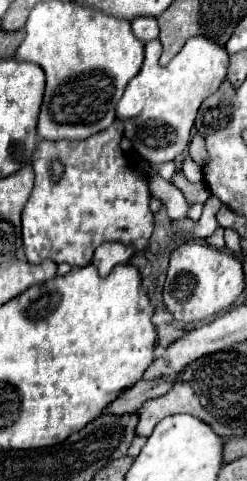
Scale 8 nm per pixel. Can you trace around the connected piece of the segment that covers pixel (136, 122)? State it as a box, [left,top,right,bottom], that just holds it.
[117,36,229,220]

